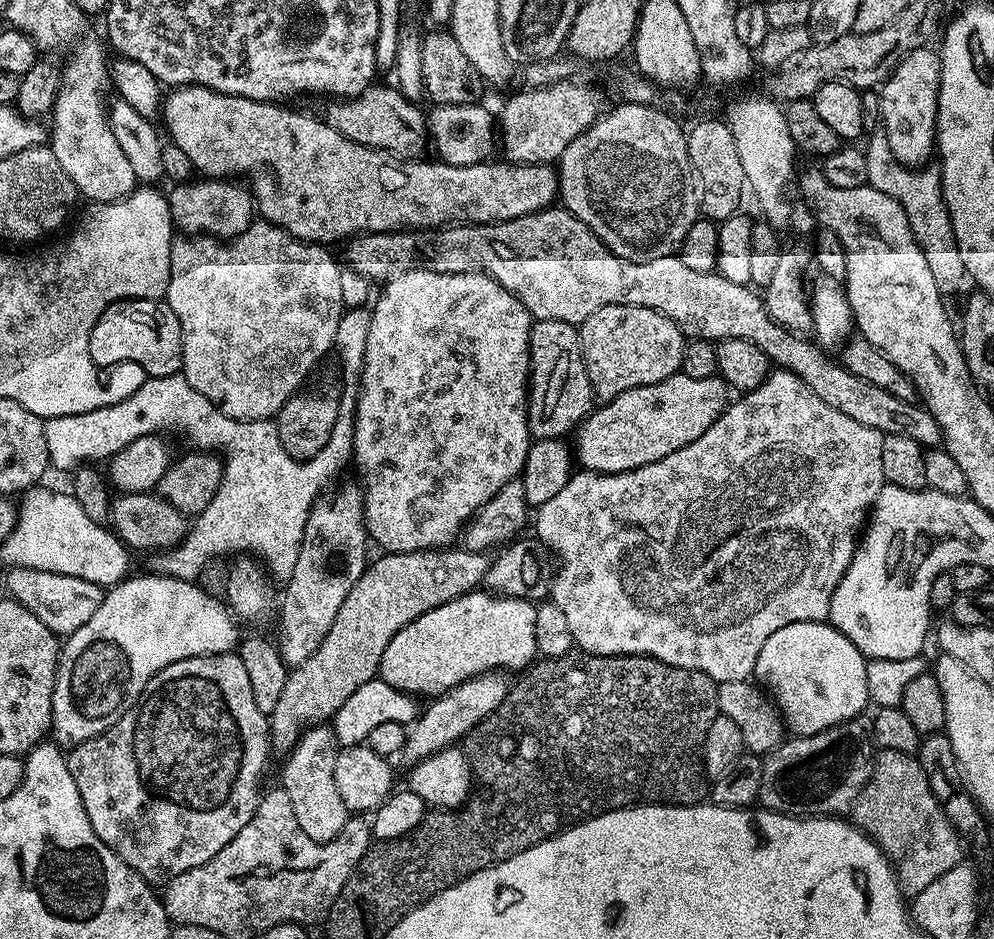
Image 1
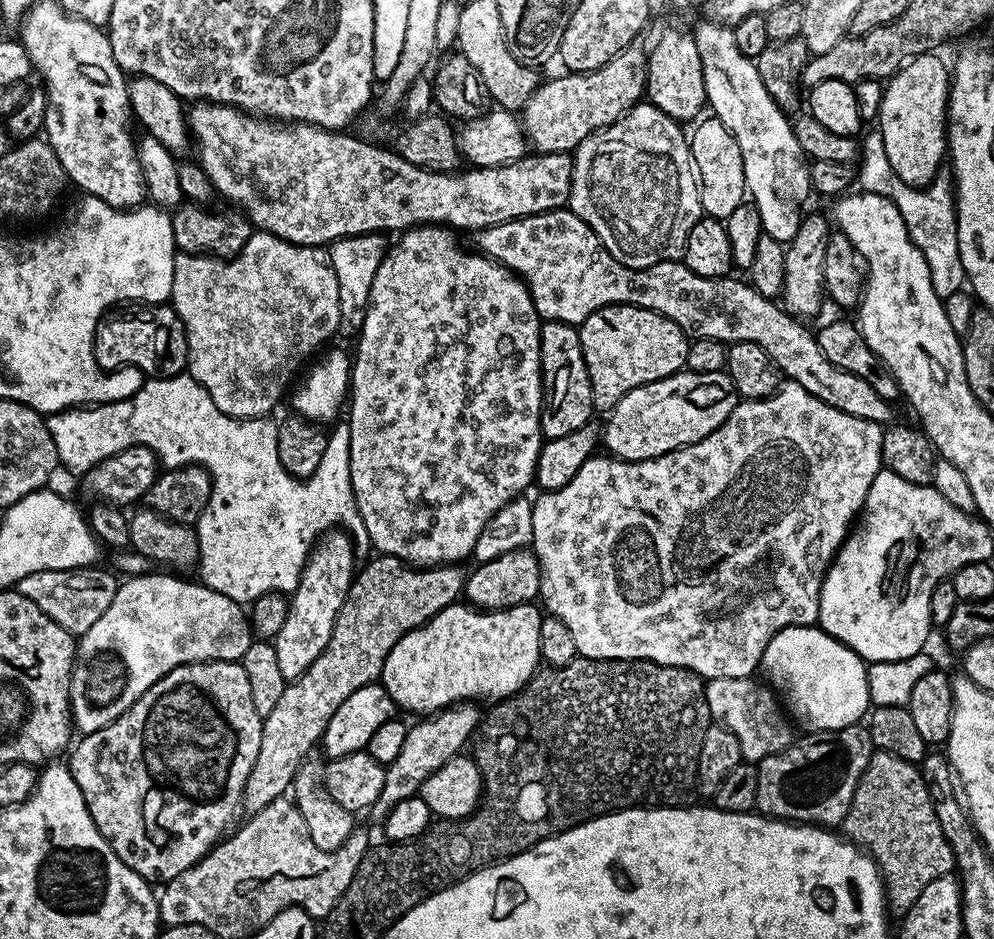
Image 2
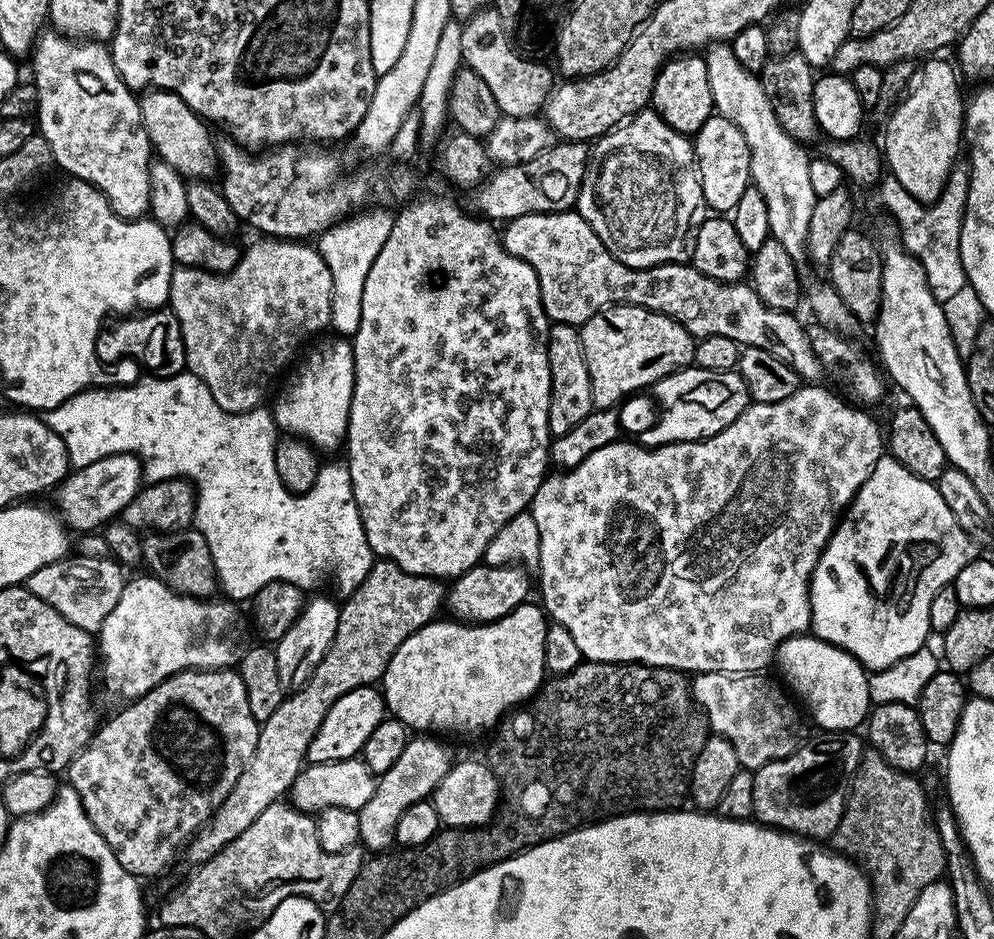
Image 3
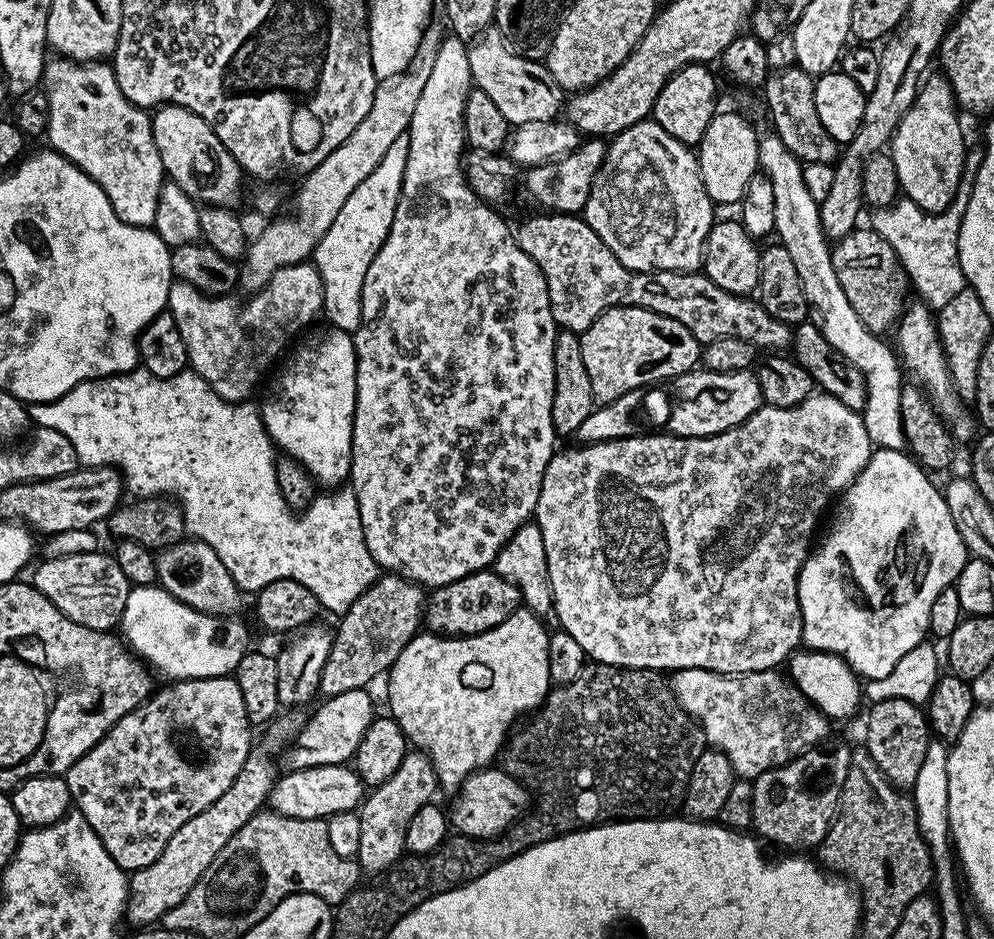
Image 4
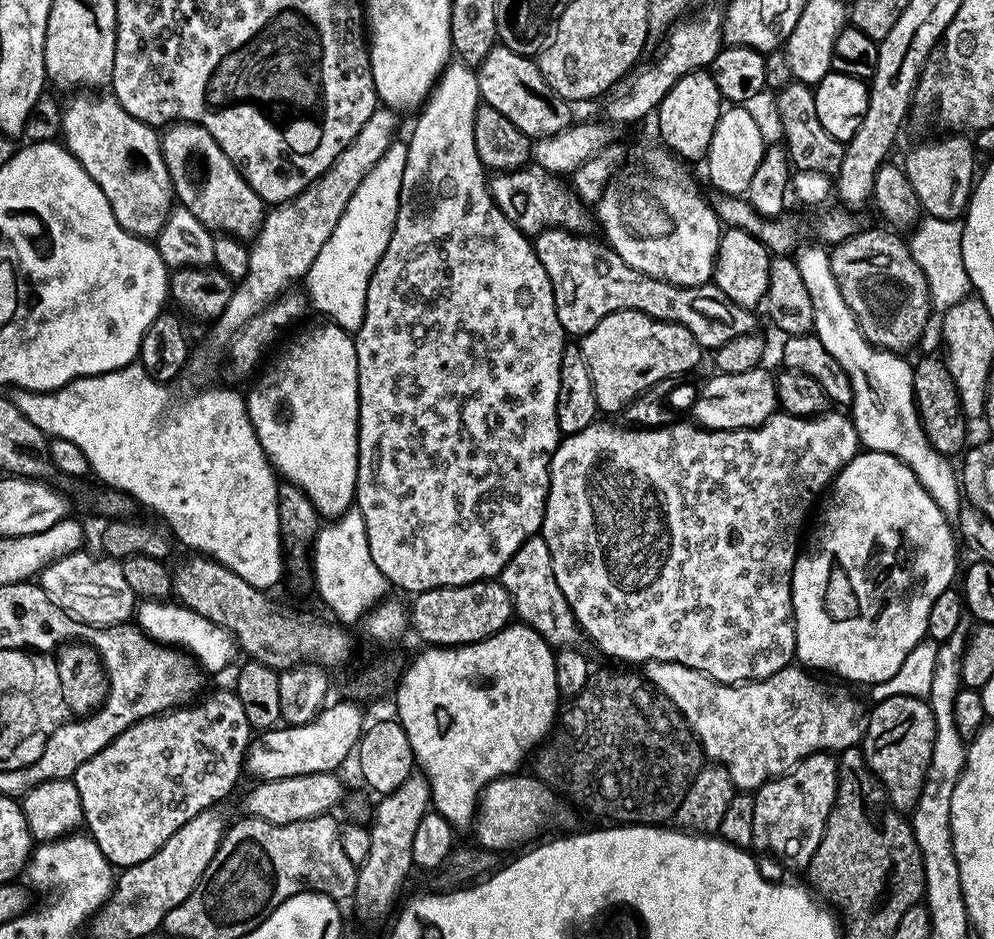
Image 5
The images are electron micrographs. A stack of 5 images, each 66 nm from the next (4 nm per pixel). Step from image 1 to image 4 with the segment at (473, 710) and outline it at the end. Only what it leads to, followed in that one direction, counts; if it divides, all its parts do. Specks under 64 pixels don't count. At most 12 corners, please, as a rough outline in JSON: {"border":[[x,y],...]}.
{"border":[[410,750],[358,809],[361,873],[406,852],[406,826],[438,792],[430,758]]}

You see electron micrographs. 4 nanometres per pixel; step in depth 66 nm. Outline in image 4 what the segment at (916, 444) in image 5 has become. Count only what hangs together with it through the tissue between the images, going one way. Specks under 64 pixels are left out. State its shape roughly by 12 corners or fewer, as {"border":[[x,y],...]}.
{"border":[[761,135],[774,226],[808,320],[864,376],[876,448],[905,447],[902,364],[834,274],[804,165]]}

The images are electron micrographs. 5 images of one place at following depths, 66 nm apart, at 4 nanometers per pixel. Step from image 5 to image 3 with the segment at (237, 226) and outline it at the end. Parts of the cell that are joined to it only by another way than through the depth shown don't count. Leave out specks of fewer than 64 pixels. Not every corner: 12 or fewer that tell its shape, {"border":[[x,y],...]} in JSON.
{"border":[[148,90],[152,151],[188,180],[218,172],[209,125],[178,94]]}

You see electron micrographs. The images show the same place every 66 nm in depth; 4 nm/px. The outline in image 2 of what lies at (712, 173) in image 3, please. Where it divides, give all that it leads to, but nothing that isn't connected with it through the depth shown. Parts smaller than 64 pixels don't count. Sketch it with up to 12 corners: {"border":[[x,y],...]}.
{"border":[[720,120],[690,132],[703,215],[746,200],[742,150]]}

